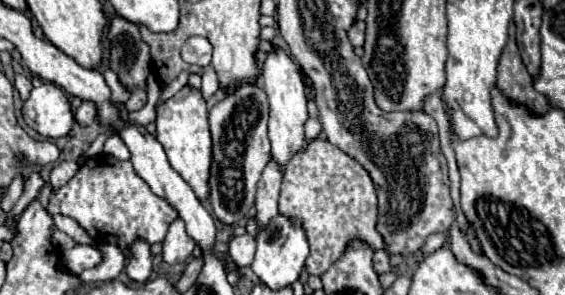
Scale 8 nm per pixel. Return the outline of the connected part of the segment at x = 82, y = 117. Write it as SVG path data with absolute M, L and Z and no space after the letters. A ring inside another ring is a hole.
M83 101L77 111L75 111L75 121L81 125L81 127L87 127L95 121L97 117L97 105L93 101Z

